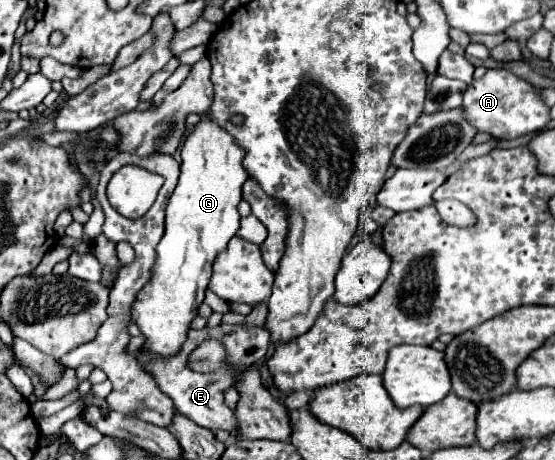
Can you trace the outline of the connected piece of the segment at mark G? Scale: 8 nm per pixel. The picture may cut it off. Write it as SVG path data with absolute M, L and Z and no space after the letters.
M208 114L186 136L180 156L182 174L166 208L166 232L158 244L154 276L134 304L134 320L146 336L144 346L160 356L172 356L184 344L190 320L204 300L212 262L238 232L238 202L242 200L242 184L248 180L244 150Z

